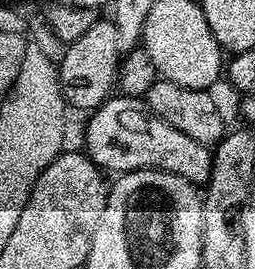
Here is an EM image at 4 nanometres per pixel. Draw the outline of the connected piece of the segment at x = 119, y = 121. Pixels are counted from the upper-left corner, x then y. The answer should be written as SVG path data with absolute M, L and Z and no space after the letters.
M121 94L109 97L87 119L82 147L101 172L123 173L152 167L156 171L174 173L193 185L207 184L208 174L212 172L212 151L205 144L194 141L194 137L178 133L174 125L166 125L166 121L142 109L140 99Z

